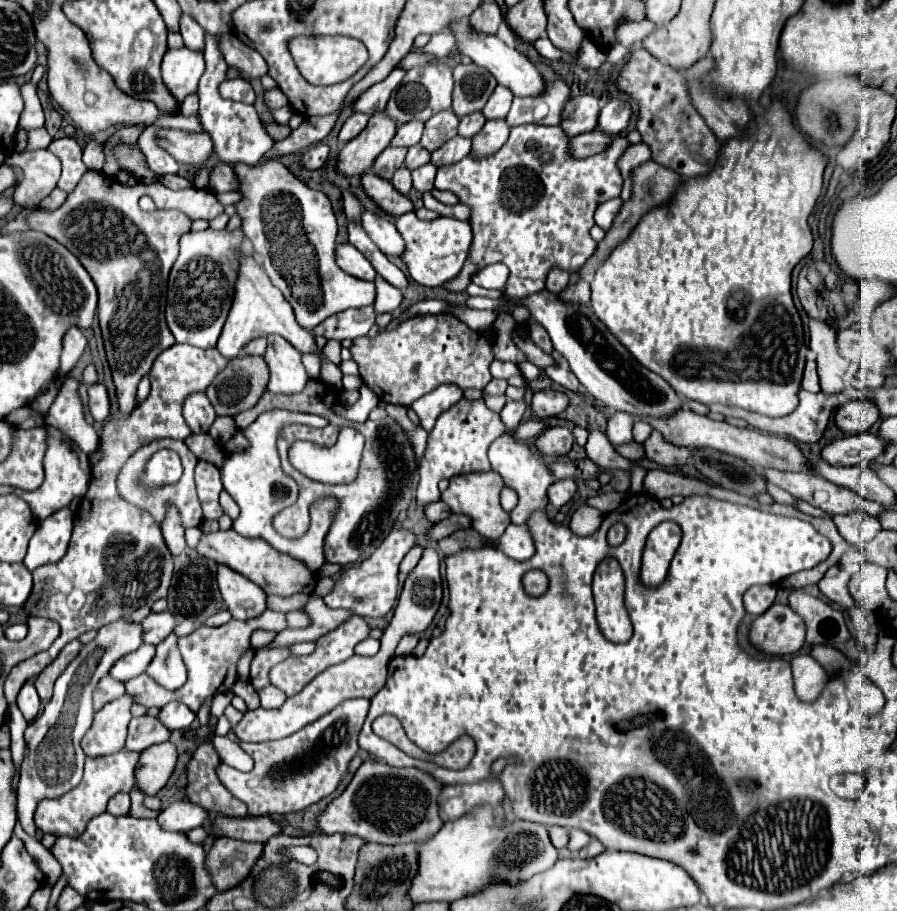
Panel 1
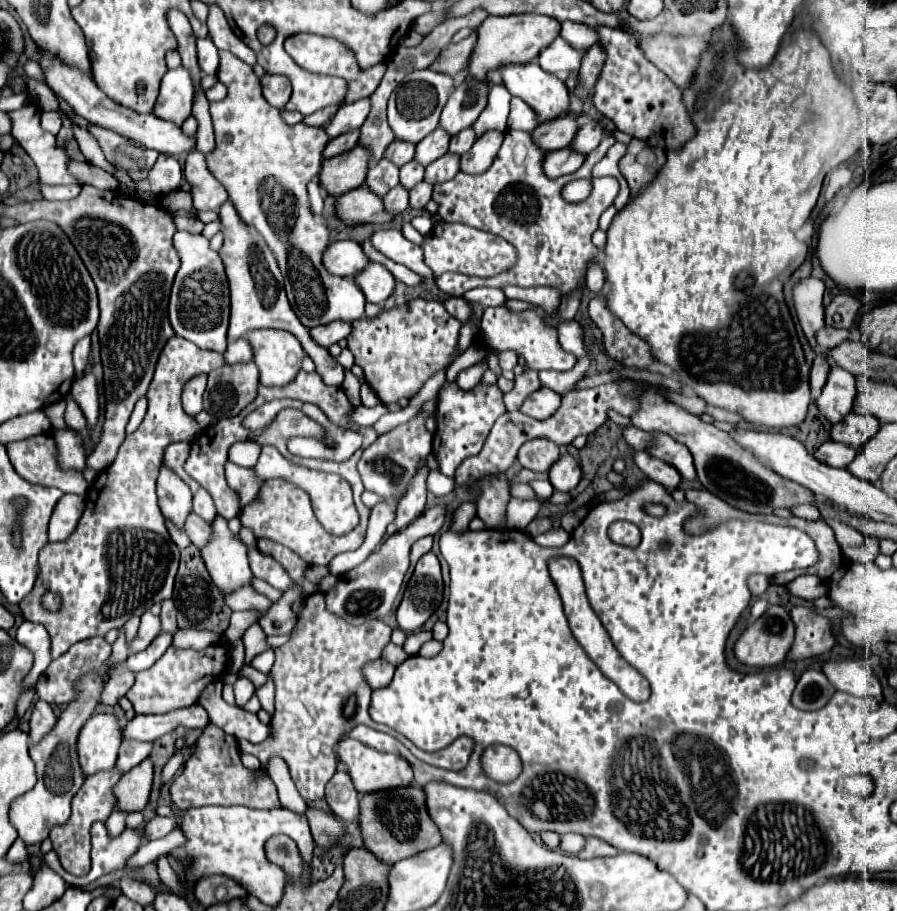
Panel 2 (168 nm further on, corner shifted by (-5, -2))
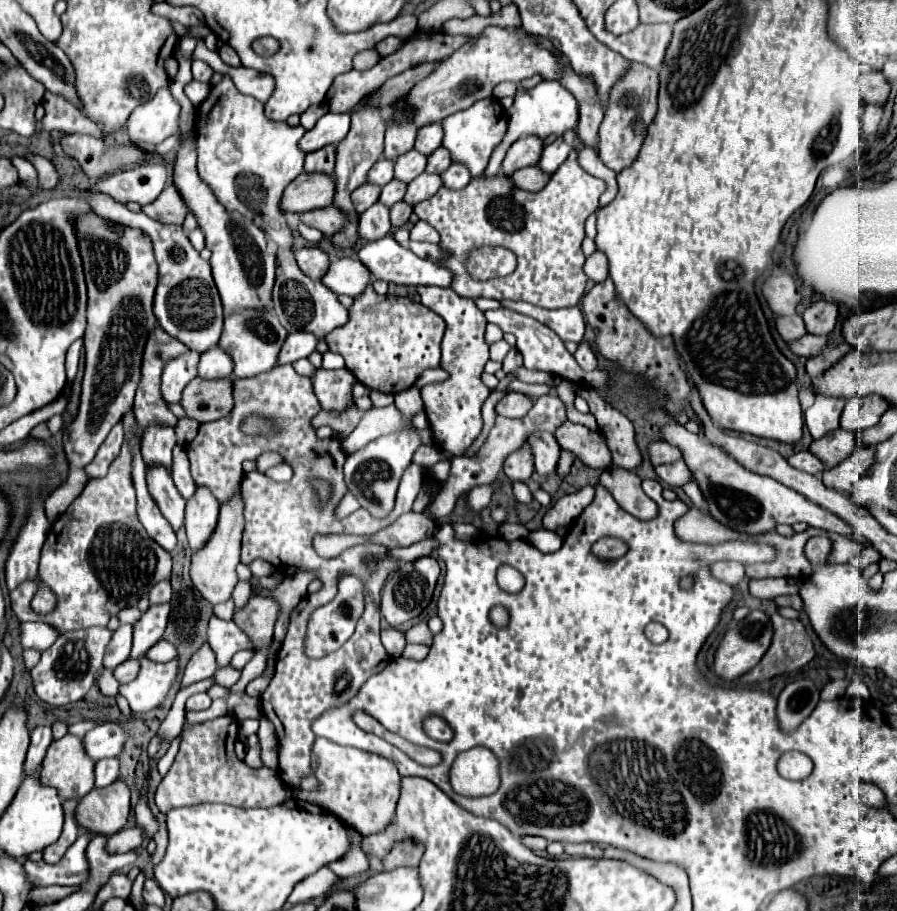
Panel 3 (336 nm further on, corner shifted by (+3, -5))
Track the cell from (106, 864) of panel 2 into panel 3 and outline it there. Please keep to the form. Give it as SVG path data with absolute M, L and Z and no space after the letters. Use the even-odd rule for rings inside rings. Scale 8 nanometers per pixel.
M80 831L76 843L66 851L66 855L56 865L48 865L44 861L24 861L24 869L28 879L38 887L48 885L82 885L88 881L88 859L86 847L90 843L90 831Z

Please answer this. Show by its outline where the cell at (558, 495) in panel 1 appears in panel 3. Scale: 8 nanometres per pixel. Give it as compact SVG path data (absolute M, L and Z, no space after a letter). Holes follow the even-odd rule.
M536 433L528 439L528 445L534 453L534 467L540 477L548 477L556 473L558 459L560 459L560 445L556 443L554 435L550 433Z

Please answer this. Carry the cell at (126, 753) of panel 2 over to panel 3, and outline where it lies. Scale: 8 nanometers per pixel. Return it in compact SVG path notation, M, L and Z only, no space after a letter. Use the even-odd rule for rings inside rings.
M108 757L104 761L96 763L96 787L106 787L114 783L120 775L120 763L118 757Z

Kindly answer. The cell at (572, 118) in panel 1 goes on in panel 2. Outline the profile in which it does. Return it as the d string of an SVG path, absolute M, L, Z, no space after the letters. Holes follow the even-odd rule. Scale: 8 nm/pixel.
M570 112L562 118L540 124L532 132L532 142L536 142L536 146L540 146L542 152L566 148L568 142L572 142L572 134L576 134L576 126L580 126L580 116L574 116Z

